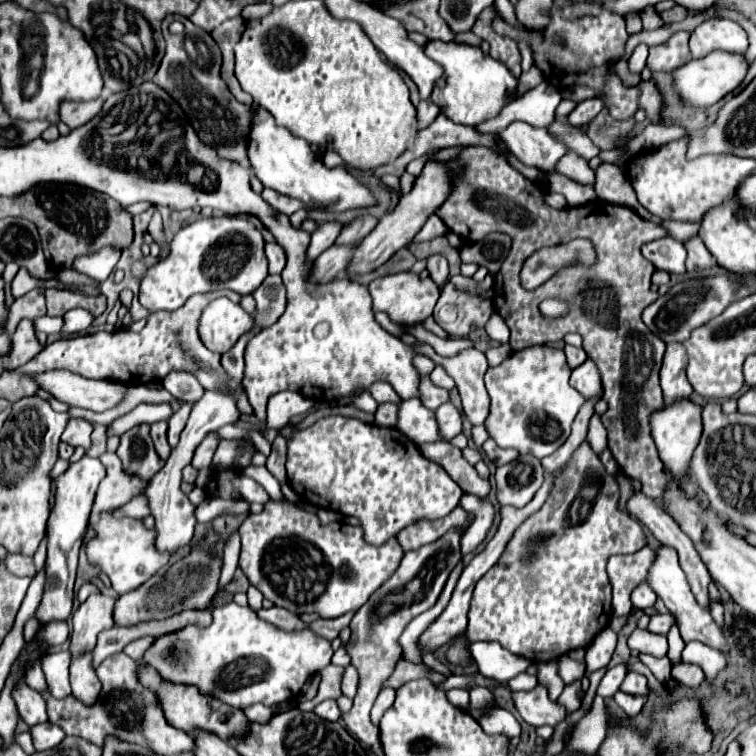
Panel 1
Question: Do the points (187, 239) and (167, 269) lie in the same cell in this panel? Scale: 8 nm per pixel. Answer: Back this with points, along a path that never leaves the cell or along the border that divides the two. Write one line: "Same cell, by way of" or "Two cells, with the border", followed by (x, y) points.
Same cell, by way of (174, 254)

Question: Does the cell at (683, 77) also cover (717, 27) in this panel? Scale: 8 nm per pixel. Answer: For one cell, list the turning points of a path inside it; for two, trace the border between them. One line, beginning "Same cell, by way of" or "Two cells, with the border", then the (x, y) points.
Two cells, with the border (690, 58), (704, 58), (704, 56), (707, 56), (710, 52), (713, 52), (715, 49), (723, 49), (727, 50), (728, 52), (735, 53), (746, 53)

